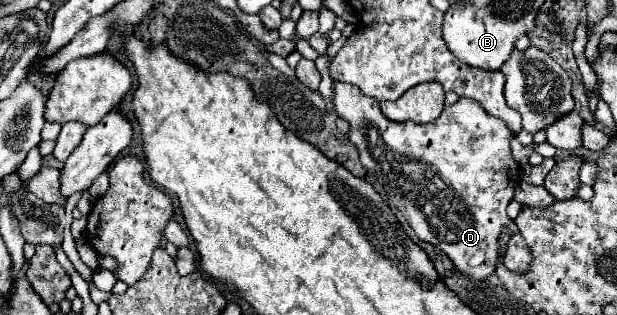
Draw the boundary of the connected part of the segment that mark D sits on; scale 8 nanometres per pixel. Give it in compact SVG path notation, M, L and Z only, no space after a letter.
M335 83L335 99L333 105L339 117L345 117L351 123L349 139L357 145L361 155L361 165L385 187L393 205L403 213L413 231L421 241L427 241L439 247L463 275L471 275L473 279L485 279L495 271L499 257L499 233L501 229L511 231L511 241L507 245L507 253L503 263L509 271L523 275L533 255L523 241L517 225L507 215L507 205L513 199L515 187L521 183L521 167L515 163L511 155L511 131L501 119L495 119L479 107L473 99L461 97L457 103L445 107L445 111L429 125L419 125L411 121L391 121L381 113L381 107L375 99L365 97L357 87L347 83Z

